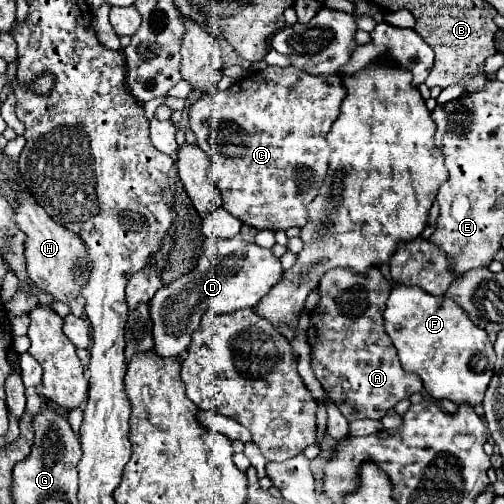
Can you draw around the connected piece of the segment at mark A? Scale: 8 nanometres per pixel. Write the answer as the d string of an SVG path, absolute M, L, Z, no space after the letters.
M374 266L360 276L346 268L334 268L322 276L318 288L320 304L312 310L308 328L312 370L344 418L348 422L362 418L380 420L400 400L422 392L422 380L402 370L384 330L382 314L392 284L382 276L380 268Z

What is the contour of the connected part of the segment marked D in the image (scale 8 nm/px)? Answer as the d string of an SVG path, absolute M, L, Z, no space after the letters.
M236 234L234 238L230 238L230 254L222 254L218 242L224 240L208 240L198 266L190 274L172 282L170 286L162 286L148 302L150 318L154 324L156 356L182 358L190 346L192 332L198 330L204 314L210 308L216 314L228 314L240 308L250 308L282 278L284 270L280 258L276 258L272 250L266 250L258 244L250 244L240 234Z

